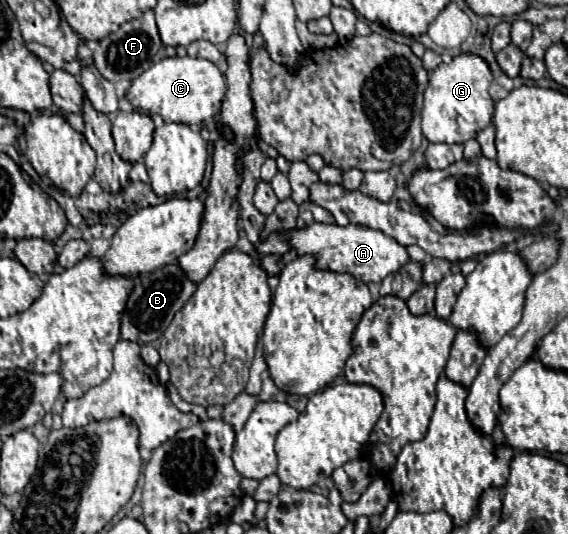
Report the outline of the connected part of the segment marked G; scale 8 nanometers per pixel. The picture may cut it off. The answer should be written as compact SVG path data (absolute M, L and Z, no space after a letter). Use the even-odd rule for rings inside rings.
M460 54L450 64L440 64L430 72L430 82L424 92L422 134L428 142L462 144L492 124L494 100L488 94L492 72L488 64L474 54Z

